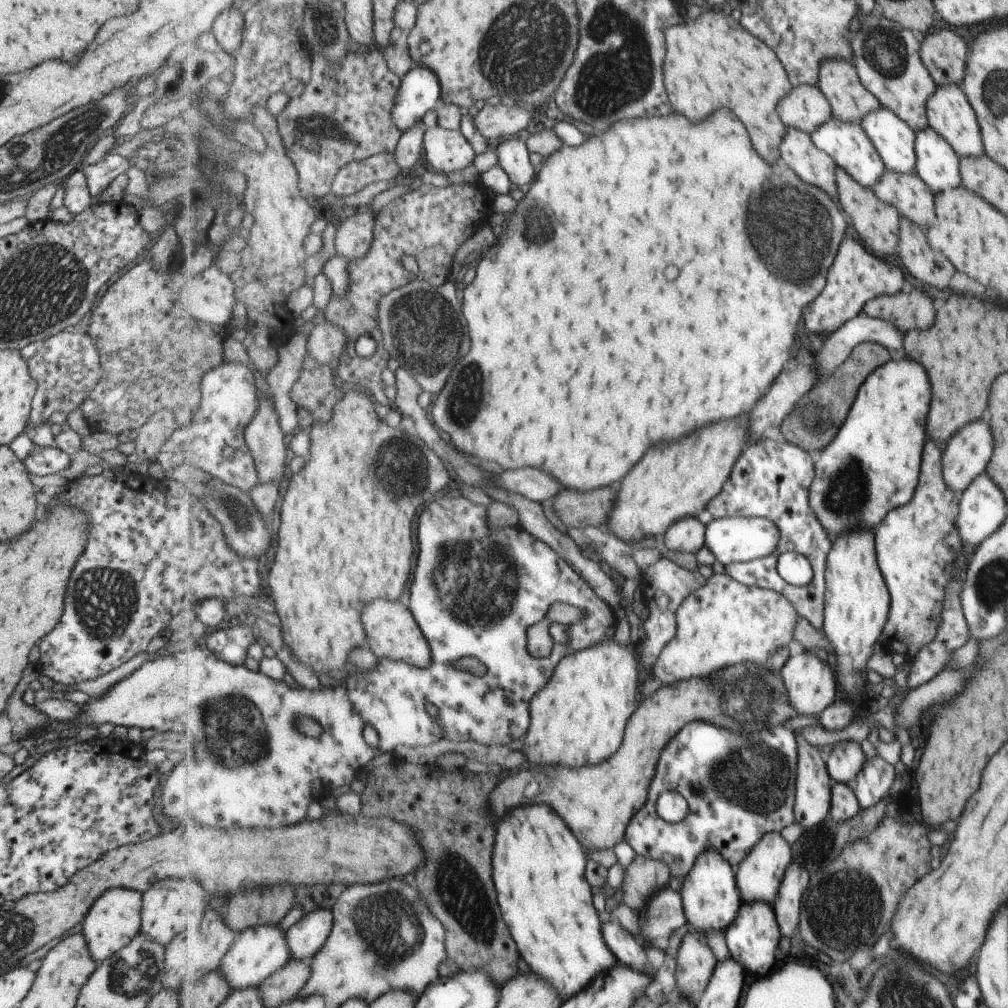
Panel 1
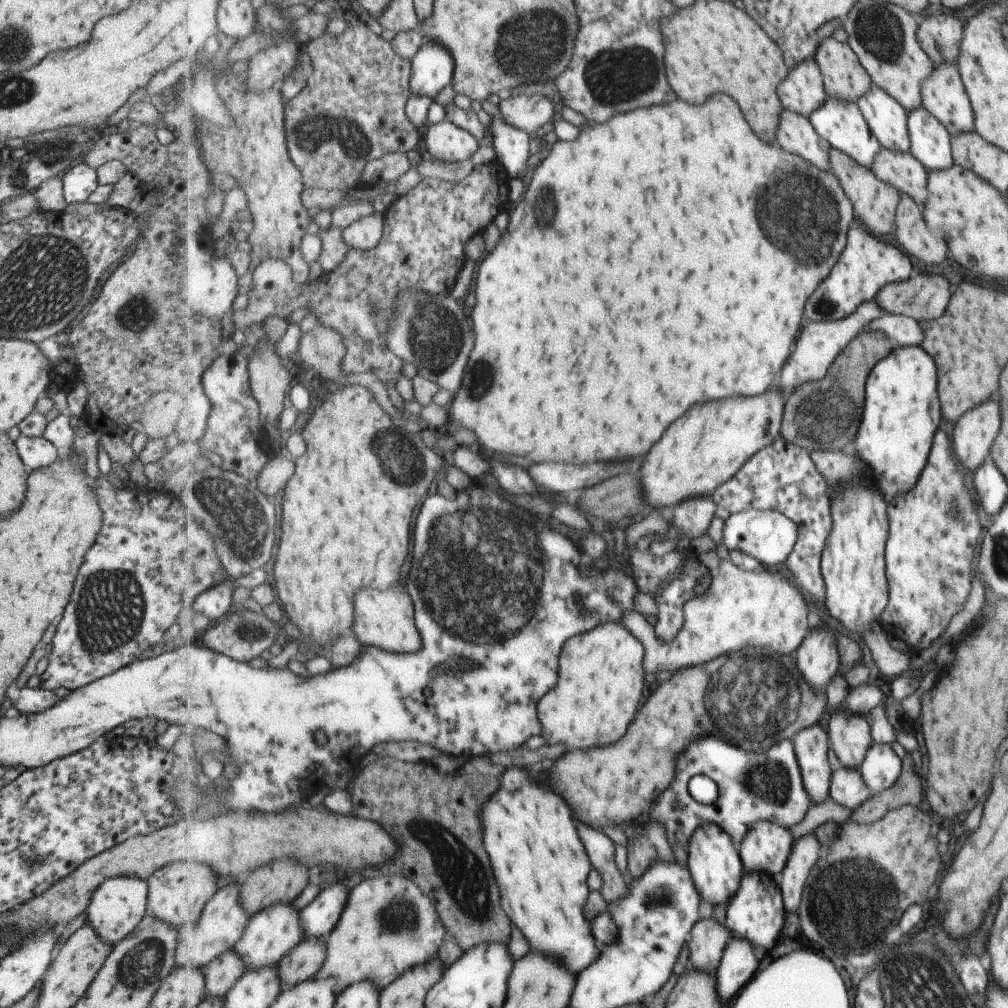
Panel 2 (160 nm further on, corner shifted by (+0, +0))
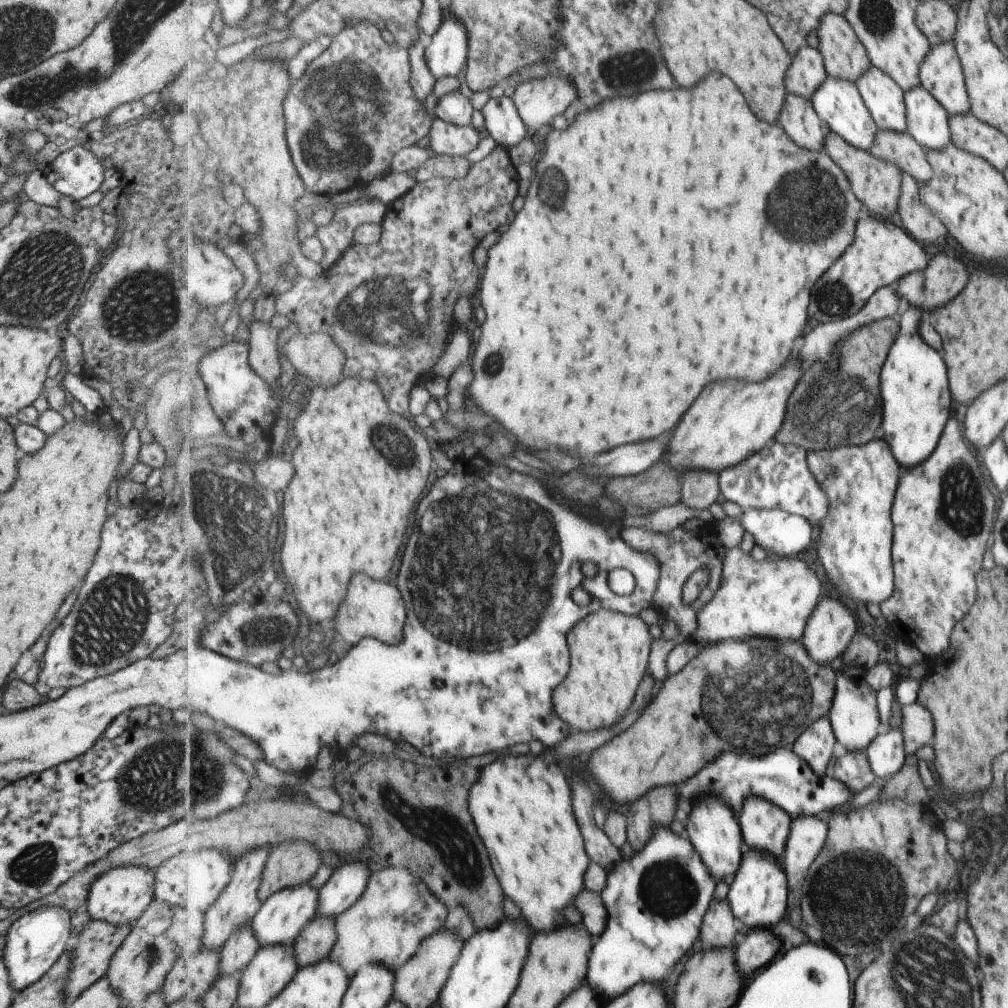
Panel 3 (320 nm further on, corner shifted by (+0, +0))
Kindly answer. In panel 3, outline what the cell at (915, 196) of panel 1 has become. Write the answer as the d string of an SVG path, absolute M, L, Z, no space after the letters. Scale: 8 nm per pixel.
M878 129L868 151L873 156L902 168L919 185L926 183L933 175L933 168L926 160L928 153L907 131Z

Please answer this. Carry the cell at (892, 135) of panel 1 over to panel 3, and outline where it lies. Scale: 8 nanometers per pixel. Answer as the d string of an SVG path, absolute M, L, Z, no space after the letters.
M870 65L854 83L879 129L895 132L906 130L904 94L891 76Z

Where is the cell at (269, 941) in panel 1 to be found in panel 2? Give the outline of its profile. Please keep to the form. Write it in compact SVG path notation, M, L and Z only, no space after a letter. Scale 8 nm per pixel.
M277 903L259 911L252 917L235 950L243 957L249 970L268 966L279 966L281 959L306 937L302 925L301 910L291 903Z

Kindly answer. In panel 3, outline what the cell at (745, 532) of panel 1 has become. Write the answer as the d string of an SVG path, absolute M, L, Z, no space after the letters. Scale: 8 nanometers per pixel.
M749 509L744 512L743 526L749 532L759 546L768 556L793 557L796 554L807 551L817 540L821 528L817 528L803 515L796 515L783 509Z

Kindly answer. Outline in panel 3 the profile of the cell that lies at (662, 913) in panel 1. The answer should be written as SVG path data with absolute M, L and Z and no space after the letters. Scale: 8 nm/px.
M657 827L642 851L630 859L621 859L609 872L607 886L600 892L608 912L605 930L590 954L586 980L605 1002L624 995L636 984L649 980L661 982L667 970L677 964L702 936L707 911L716 896L718 880L702 859L692 840L683 838L670 827Z

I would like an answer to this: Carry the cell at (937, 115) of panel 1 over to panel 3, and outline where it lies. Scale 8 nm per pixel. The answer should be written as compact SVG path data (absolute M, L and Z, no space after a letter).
M952 39L933 45L921 64L920 85L946 109L947 116L970 110L960 60Z

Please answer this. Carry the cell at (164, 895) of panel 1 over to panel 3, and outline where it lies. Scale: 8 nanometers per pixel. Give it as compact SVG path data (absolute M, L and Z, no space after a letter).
M202 848L197 852L185 851L176 854L153 870L153 898L174 907L185 906L207 911L231 882L234 861L228 859L219 849Z

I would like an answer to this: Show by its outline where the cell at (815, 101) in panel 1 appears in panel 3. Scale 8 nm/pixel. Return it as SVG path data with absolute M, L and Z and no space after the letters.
M805 46L797 52L786 74L786 87L789 93L813 100L818 88L829 76L822 51L813 46Z

